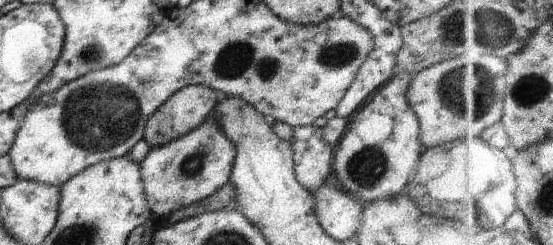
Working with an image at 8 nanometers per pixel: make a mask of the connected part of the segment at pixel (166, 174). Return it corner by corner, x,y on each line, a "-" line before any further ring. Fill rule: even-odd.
212,115
187,135
152,147
139,163
148,207
159,218
211,197
229,183
234,159
236,147

